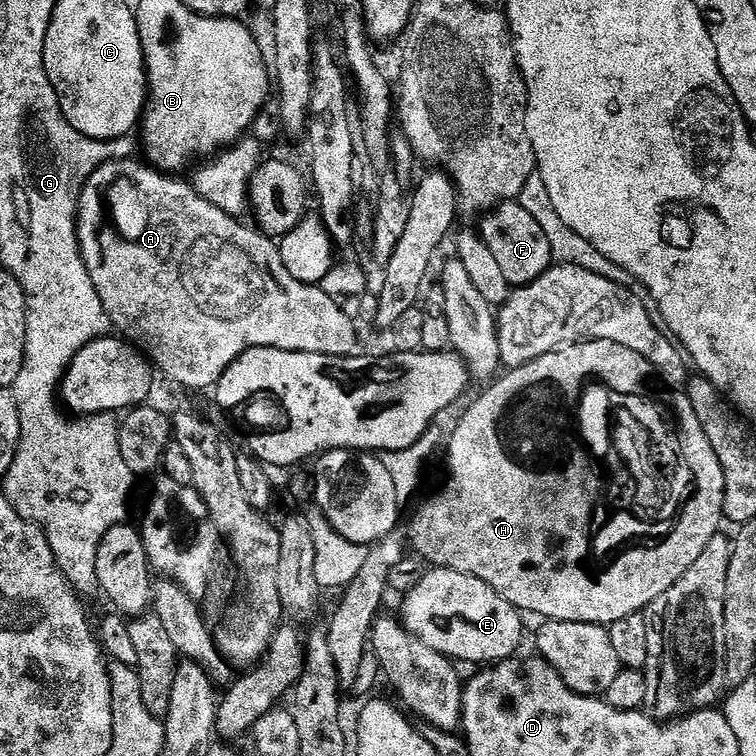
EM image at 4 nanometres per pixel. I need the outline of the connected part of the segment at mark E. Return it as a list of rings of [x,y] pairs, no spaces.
[[[433,567],[425,571],[418,586],[403,593],[402,600],[404,627],[453,662],[465,660],[468,664],[480,664],[476,666],[491,666],[519,653],[516,651],[524,640],[525,617],[502,594],[470,574]]]

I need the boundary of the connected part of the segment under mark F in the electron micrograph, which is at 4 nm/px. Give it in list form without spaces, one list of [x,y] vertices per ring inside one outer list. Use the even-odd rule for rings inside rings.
[[[518,202],[497,204],[484,218],[485,220],[478,225],[479,234],[486,246],[490,246],[495,261],[499,263],[505,279],[512,288],[536,281],[553,265],[550,241],[546,238],[542,226],[538,226],[538,221],[527,210],[522,210]]]

